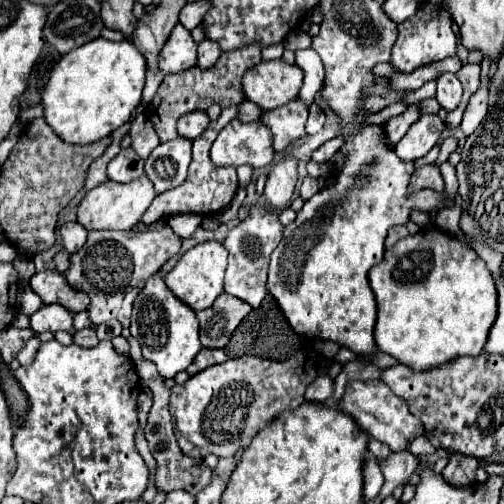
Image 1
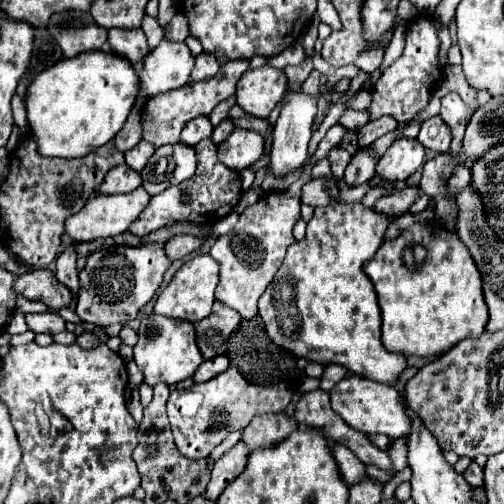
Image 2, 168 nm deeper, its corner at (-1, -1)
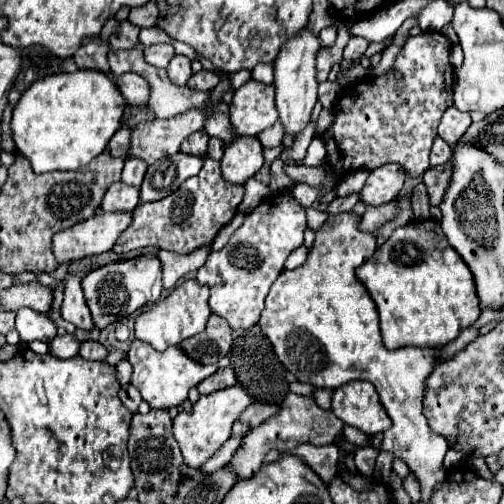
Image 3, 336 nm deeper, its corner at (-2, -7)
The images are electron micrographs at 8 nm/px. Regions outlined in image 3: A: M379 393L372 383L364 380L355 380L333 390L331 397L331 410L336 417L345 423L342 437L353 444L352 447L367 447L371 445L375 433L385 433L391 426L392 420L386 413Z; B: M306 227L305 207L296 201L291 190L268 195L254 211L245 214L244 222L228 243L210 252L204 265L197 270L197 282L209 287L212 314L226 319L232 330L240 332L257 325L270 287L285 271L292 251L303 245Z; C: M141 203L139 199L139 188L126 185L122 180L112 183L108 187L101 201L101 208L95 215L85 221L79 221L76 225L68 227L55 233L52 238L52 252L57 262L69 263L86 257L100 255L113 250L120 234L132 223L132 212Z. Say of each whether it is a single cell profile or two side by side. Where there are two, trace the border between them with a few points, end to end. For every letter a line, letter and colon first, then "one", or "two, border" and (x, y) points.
A: two, border (345, 425), (350, 424), (370, 435)
B: one
C: two, border (100, 209), (106, 211), (128, 210), (131, 212)

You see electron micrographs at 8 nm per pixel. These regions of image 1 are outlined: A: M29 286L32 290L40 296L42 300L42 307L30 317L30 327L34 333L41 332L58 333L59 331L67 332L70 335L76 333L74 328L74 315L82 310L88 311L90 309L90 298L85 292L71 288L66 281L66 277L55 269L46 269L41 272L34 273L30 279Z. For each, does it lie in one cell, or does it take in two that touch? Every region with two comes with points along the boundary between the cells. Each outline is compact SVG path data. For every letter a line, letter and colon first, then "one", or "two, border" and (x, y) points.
A: two, border (43, 305), (59, 303), (73, 315)

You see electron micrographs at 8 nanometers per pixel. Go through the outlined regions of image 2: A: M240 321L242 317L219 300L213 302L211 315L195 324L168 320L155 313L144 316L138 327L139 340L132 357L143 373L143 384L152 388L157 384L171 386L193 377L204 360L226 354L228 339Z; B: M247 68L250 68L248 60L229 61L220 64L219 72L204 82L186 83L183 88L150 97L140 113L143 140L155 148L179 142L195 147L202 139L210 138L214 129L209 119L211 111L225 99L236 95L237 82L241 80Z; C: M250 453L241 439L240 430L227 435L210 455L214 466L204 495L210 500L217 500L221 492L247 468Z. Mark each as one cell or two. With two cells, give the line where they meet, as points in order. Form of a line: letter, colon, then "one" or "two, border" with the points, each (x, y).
A: two, border (194, 324), (195, 343), (204, 359)
B: two, border (208, 116), (201, 115), (189, 120), (179, 133), (180, 141)
C: two, border (241, 439), (227, 450), (213, 463)

